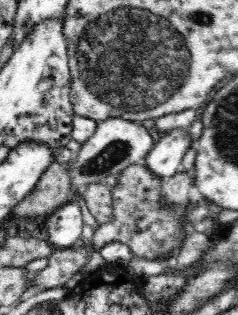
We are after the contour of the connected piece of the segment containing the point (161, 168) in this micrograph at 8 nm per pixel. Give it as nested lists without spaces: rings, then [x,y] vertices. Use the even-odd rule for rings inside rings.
[[[179,127],[157,136],[154,148],[147,155],[145,163],[155,175],[164,179],[181,170],[184,156],[195,143],[188,130]]]

